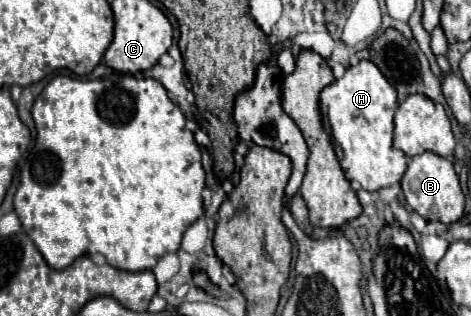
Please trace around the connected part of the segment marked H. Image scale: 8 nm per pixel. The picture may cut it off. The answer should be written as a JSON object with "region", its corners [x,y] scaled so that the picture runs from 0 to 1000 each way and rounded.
{"region":[[[764,193],[760,206],[739,212],[730,244],[684,282],[679,332],[696,351],[713,491],[722,497],[735,566],[764,579],[777,604],[807,604],[811,592],[845,585],[866,528],[866,497],[832,465],[845,313],[841,282],[820,256],[807,218],[790,193]]]}

